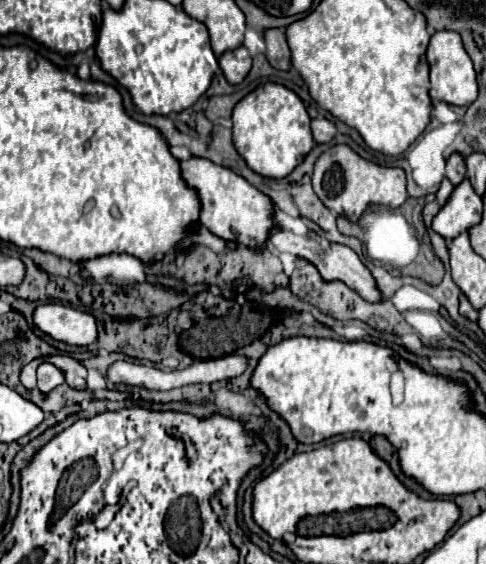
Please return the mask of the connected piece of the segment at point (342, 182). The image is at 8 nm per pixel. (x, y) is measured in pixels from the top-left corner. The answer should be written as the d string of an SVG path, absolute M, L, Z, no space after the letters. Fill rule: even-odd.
M337 144L317 158L313 172L313 190L329 210L335 210L351 222L357 222L369 204L389 208L401 206L407 200L407 176L401 168L379 166L361 158L347 144Z

